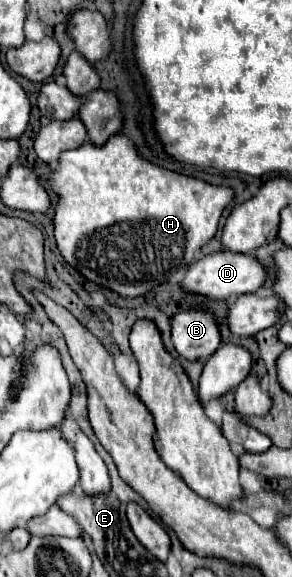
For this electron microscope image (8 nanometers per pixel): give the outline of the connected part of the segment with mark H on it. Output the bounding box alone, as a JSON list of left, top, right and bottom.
[52,134,234,298]

